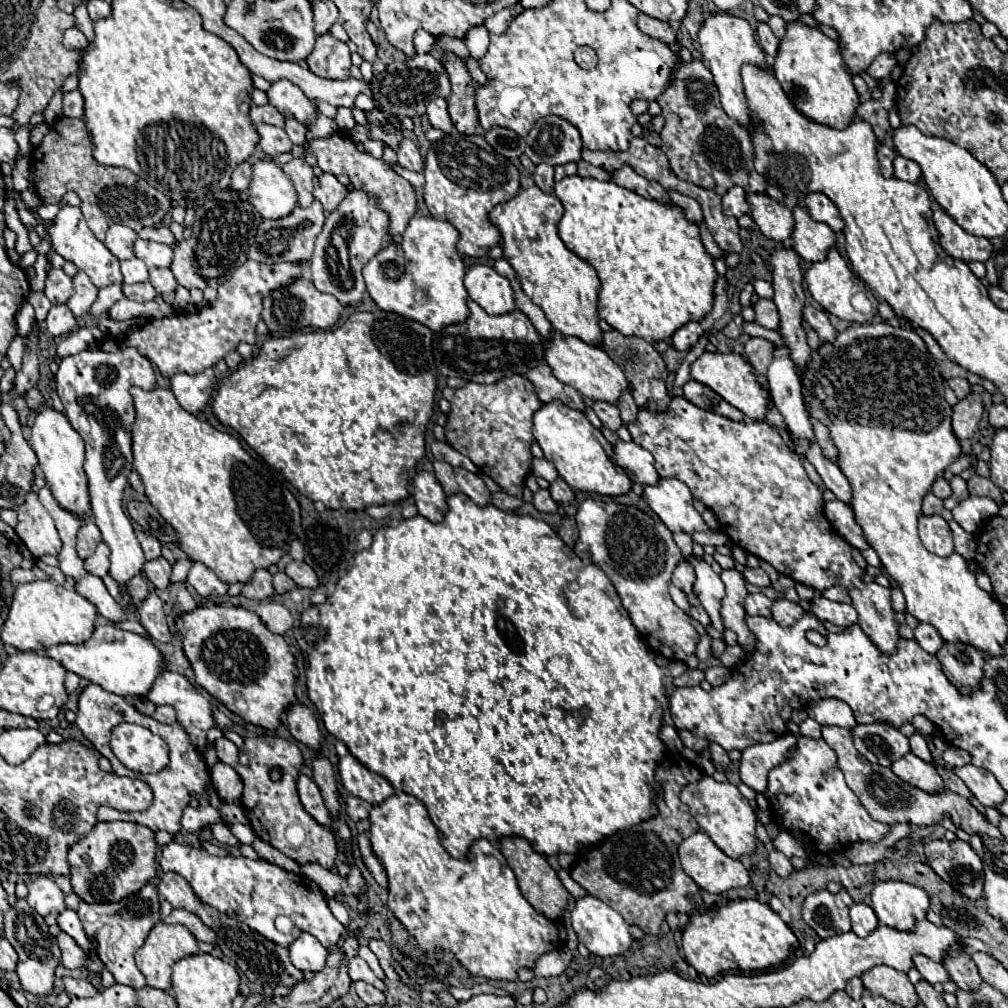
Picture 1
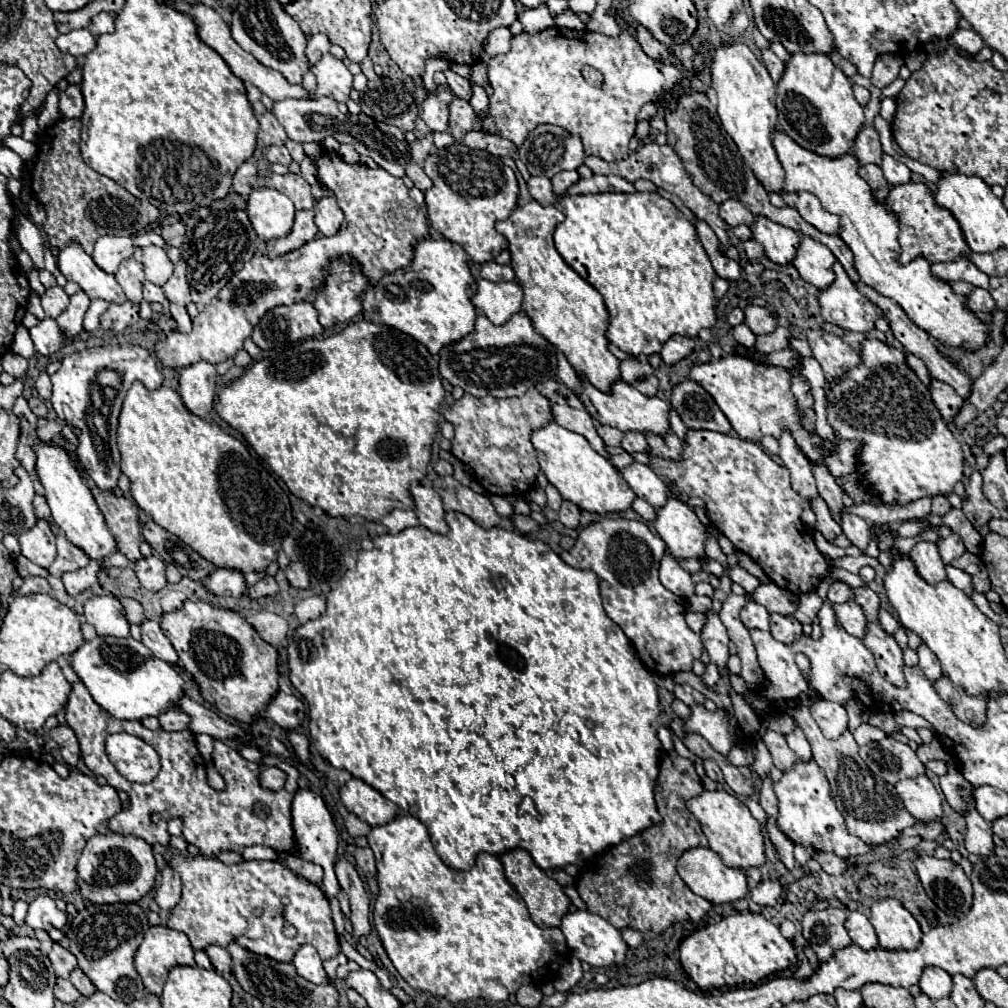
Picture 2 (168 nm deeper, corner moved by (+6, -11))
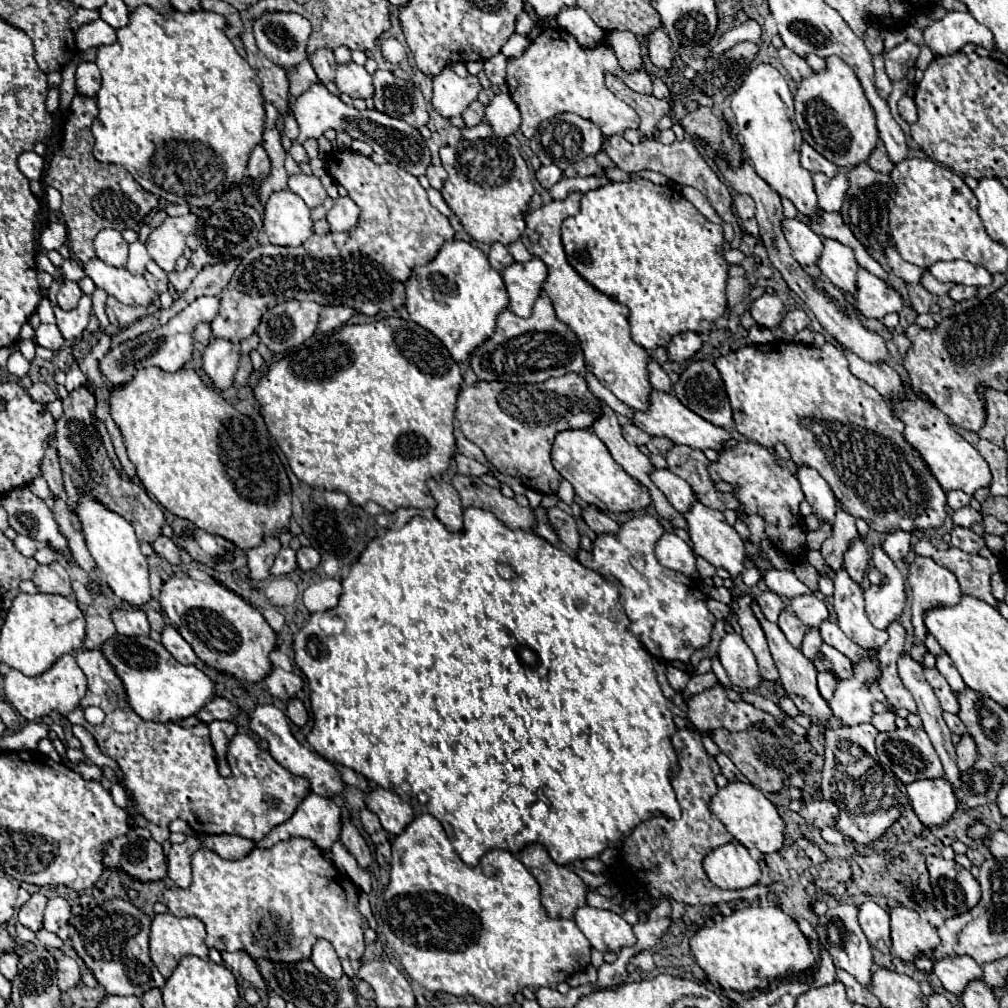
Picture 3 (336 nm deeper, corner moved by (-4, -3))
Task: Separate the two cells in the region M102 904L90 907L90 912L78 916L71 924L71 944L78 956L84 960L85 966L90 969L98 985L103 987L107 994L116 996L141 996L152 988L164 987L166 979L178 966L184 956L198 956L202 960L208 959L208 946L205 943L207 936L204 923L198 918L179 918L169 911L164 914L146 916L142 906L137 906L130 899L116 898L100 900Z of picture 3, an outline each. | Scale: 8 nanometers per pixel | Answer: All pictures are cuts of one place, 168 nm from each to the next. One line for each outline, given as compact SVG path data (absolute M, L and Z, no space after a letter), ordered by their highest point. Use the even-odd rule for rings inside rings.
M116 898L100 900L102 904L90 907L90 912L78 916L71 924L71 944L78 956L84 960L98 985L107 994L116 996L141 996L152 988L164 987L166 979L149 956L149 937L152 916L142 912L130 899Z
M166 911L164 914L152 914L149 956L162 977L167 979L184 956L198 956L202 960L209 958L208 946L205 943L206 936L204 923L198 918L179 918L169 911Z

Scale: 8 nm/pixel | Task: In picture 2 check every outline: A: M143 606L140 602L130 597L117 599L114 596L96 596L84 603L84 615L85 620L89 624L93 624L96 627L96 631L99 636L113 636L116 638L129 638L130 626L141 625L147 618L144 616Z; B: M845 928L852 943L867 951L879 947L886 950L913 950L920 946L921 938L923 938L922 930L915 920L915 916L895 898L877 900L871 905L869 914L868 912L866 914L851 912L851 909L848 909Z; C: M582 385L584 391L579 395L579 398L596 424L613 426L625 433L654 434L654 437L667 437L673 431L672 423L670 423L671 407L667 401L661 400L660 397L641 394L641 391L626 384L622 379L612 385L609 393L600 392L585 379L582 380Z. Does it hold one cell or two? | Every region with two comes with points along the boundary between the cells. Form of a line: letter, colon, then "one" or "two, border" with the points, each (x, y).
A: two, border (119, 599), (125, 612), (130, 625)
B: two, border (869, 913), (869, 919), (877, 936), (879, 946)
C: one

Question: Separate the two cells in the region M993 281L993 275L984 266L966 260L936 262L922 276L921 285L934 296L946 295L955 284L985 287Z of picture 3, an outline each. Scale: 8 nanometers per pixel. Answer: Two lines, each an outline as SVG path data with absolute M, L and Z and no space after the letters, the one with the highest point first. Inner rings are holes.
M966 260L936 262L929 268L929 273L937 281L953 282L969 286L985 287L993 281L993 275L984 266L974 265Z
M926 272L924 276L922 276L921 285L933 294L934 296L946 295L946 293L950 292L950 290L954 287L955 283L953 282L944 282L941 283L937 281L932 274Z

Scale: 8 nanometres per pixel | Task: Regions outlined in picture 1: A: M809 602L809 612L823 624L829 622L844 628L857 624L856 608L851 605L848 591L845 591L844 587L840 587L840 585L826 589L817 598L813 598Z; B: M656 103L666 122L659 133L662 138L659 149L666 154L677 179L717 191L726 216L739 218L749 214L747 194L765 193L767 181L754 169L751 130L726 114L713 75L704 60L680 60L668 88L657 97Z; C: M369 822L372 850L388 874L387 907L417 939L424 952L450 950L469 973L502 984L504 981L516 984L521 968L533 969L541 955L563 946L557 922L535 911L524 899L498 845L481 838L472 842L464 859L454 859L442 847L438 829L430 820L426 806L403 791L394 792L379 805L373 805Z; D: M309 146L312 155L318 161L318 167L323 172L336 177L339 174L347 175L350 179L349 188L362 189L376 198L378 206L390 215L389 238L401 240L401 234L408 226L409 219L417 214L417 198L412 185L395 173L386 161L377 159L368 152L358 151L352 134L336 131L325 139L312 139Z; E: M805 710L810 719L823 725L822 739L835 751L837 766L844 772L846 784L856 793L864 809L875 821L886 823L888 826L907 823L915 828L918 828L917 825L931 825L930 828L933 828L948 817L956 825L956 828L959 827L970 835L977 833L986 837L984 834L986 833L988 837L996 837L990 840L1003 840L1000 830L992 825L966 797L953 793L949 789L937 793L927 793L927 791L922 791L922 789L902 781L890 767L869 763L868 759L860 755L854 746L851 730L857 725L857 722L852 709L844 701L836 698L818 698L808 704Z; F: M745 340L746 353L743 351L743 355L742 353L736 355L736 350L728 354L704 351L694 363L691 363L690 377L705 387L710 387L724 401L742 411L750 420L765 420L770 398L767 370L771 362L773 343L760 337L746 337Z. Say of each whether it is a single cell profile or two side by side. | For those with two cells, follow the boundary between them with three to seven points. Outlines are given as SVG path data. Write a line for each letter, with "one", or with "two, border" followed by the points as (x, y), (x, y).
A: two, border (820, 595), (837, 602), (850, 602)
B: two, border (747, 193), (741, 186), (733, 185), (721, 196)
C: one
D: one
E: two, border (823, 726), (842, 726), (850, 730)
F: two, border (743, 354), (751, 366), (757, 382), (768, 392)

